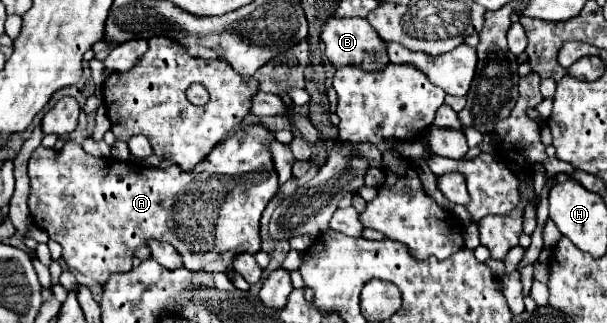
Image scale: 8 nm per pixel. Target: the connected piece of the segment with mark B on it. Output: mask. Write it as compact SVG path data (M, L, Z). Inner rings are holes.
M330 17L322 29L320 39L326 45L326 57L334 67L358 65L362 69L382 69L382 65L388 61L384 41L378 37L378 33L374 33L366 19Z

